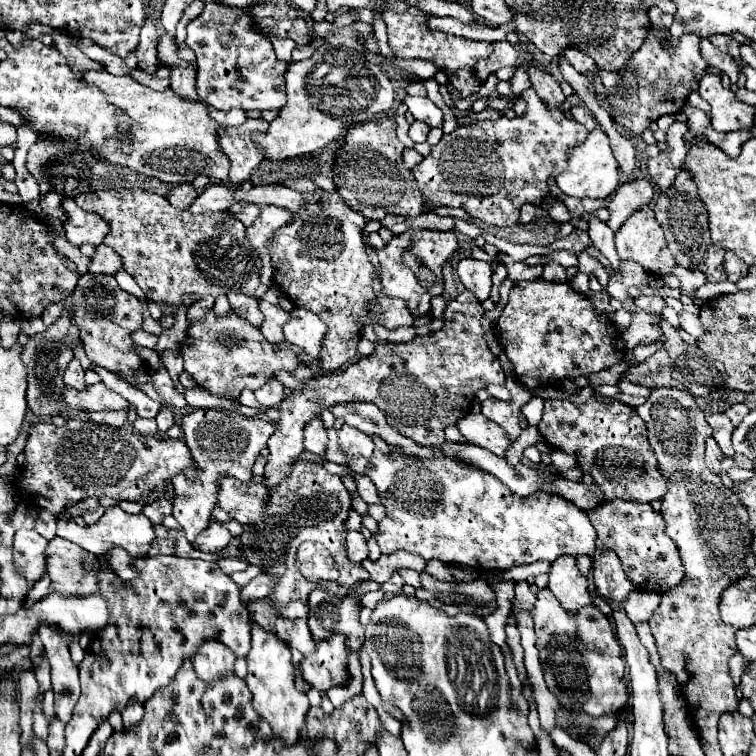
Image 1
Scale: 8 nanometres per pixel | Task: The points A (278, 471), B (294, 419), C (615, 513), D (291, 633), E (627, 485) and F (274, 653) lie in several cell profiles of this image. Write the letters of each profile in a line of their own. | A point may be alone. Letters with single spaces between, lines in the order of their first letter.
A B
C
D
E
F

